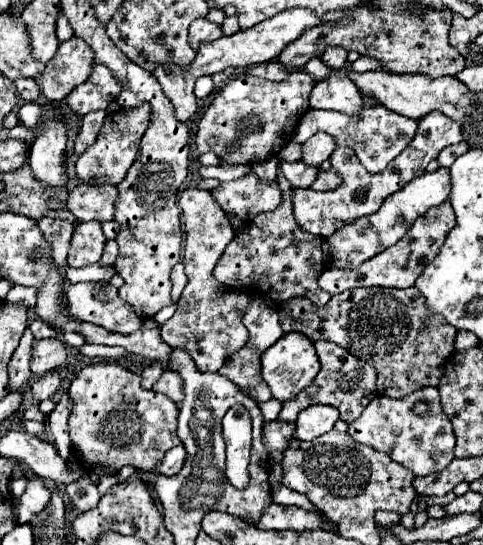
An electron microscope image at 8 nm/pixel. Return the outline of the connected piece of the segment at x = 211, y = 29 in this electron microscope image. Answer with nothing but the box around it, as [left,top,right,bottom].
[188,17,224,49]

